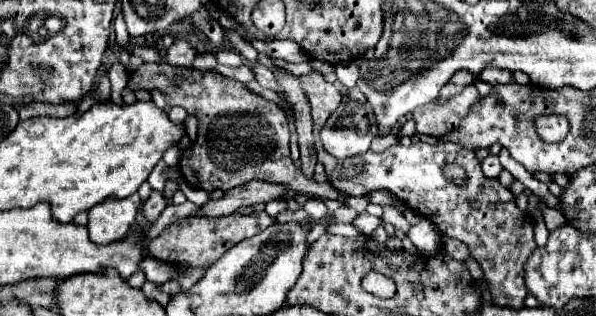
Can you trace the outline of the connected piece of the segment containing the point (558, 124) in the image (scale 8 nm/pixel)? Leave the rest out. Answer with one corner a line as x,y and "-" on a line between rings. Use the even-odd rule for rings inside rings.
552,114
552,116
538,116
534,120
534,128
538,138
542,138
544,142
560,142
568,134
570,124
564,116

